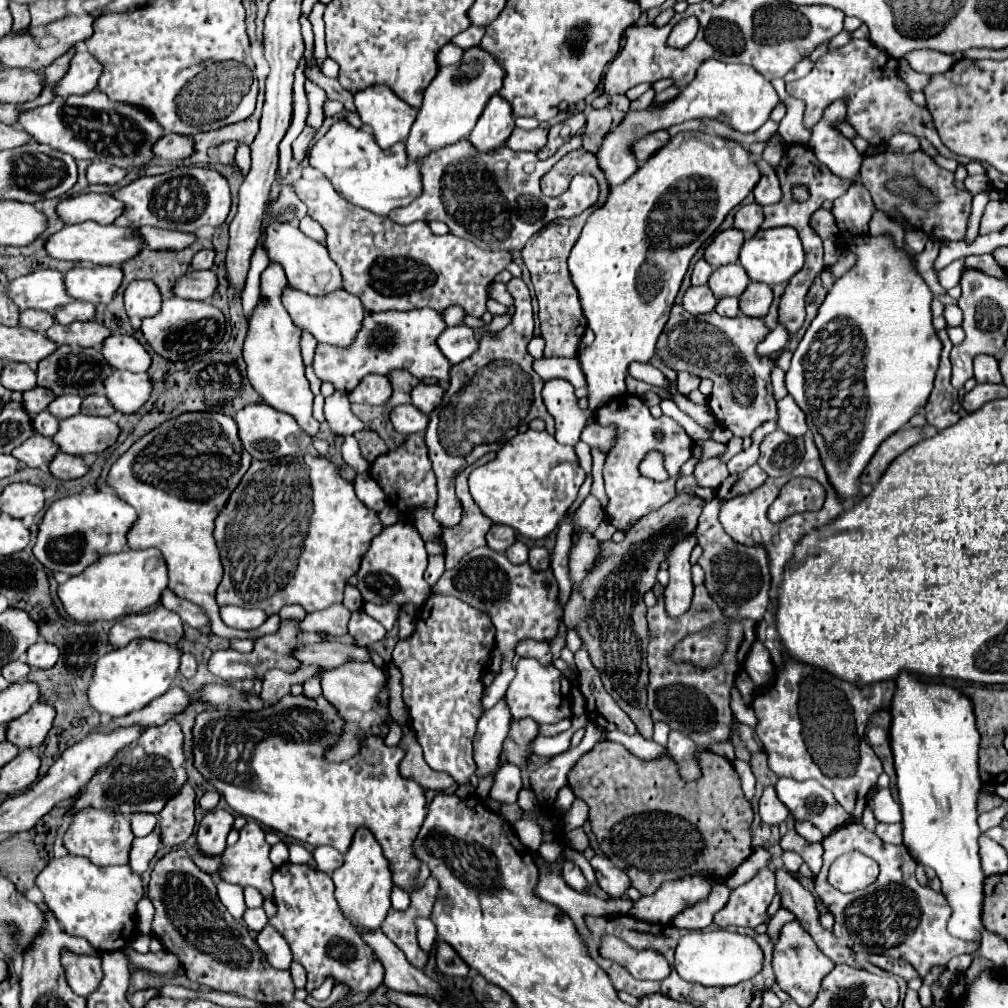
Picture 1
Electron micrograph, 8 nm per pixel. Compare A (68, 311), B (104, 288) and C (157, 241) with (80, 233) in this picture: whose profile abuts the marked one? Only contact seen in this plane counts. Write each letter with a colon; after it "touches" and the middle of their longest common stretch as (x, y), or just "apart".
A: apart
B: touches (98, 264)
C: touches (141, 238)

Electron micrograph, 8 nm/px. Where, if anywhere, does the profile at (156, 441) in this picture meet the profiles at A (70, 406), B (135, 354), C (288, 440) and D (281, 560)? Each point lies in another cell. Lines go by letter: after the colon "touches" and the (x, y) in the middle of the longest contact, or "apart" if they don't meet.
A: apart
B: apart
C: touches (240, 439)
D: touches (214, 537)

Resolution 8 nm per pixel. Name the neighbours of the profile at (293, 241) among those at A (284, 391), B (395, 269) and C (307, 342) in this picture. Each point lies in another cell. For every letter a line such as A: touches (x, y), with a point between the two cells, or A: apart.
A: touches (282, 270)
B: touches (335, 263)
C: apart

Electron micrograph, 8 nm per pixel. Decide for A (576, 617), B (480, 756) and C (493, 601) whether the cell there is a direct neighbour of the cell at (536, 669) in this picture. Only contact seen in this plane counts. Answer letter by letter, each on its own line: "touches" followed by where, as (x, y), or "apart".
A: apart
B: touches (508, 707)
C: touches (510, 682)

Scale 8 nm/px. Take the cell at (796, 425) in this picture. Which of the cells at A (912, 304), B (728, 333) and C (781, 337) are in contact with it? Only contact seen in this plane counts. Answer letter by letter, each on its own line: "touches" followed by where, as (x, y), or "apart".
A: touches (801, 409)
B: touches (776, 409)
C: apart

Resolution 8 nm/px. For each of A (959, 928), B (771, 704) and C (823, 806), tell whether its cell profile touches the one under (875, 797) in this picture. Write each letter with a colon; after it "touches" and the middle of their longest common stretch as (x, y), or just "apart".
A: touches (900, 809)
B: touches (868, 795)
C: apart

